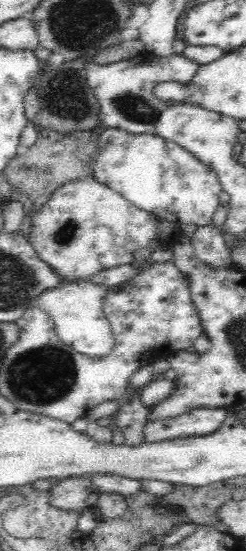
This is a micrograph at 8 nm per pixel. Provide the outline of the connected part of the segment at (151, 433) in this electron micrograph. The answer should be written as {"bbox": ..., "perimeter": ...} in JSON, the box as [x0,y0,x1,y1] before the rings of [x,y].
{"bbox":[144,408,226,444],"perimeter":[[[196,408],[178,418],[160,422],[146,422],[144,438],[148,444],[180,438],[198,438],[216,432],[226,420],[226,410],[222,408]]]}

